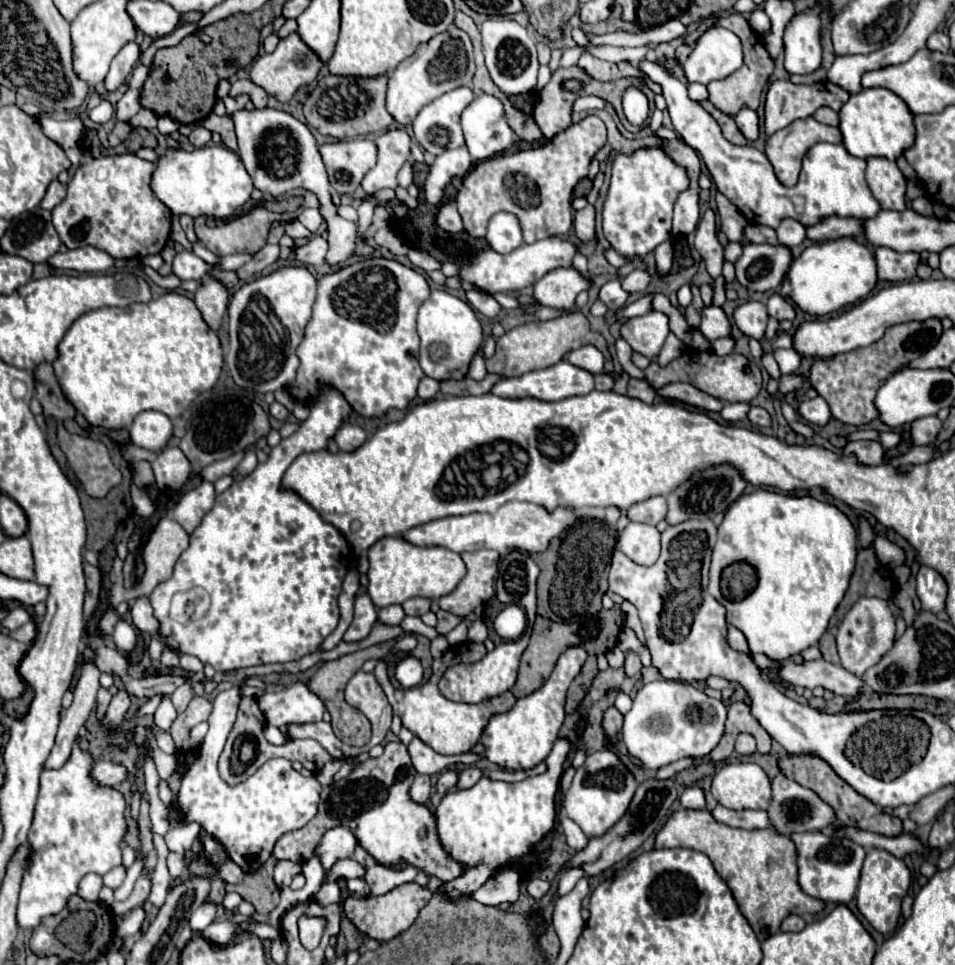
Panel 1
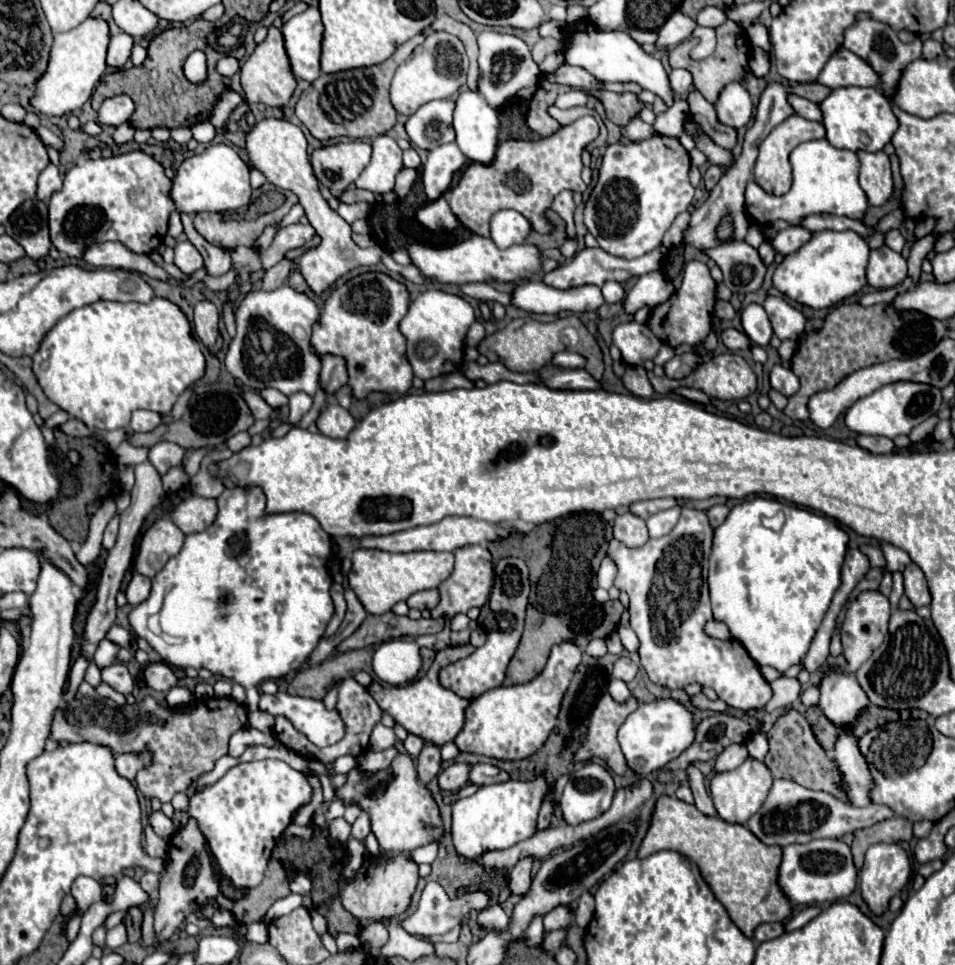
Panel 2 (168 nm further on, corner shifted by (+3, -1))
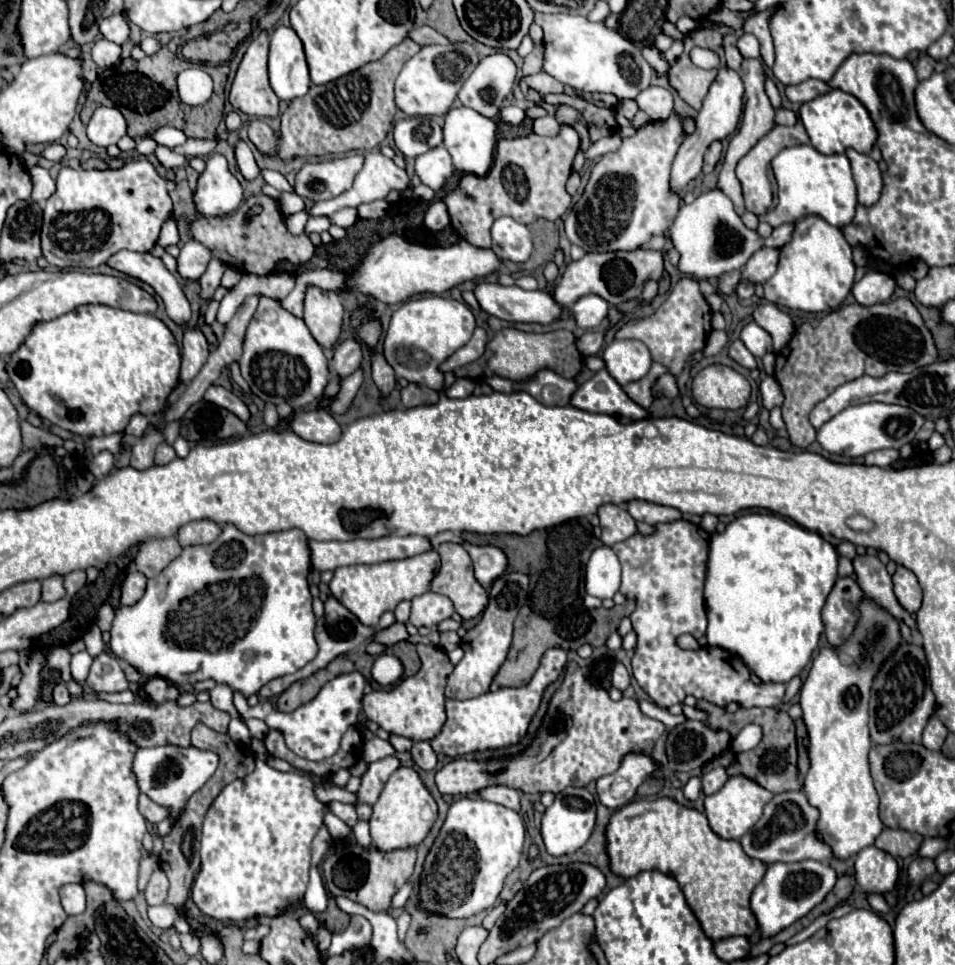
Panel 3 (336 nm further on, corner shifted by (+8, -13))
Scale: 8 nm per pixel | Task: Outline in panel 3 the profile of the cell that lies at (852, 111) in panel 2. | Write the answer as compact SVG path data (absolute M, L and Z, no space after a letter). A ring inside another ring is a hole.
M829 90L805 102L799 108L799 120L809 134L811 146L821 154L843 154L847 148L855 148L857 152L867 154L875 144L877 132L871 124L871 116L867 116L867 110L863 104L859 104L859 100L855 100L855 96L841 90Z

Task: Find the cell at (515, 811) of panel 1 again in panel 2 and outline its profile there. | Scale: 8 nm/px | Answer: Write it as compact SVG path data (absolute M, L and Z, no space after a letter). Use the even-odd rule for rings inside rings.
M538 774L532 780L506 780L500 784L480 786L476 794L458 800L452 806L454 848L458 850L458 854L466 848L466 856L474 854L476 858L486 850L504 850L532 838L538 832L536 820L546 792L548 782L544 774Z

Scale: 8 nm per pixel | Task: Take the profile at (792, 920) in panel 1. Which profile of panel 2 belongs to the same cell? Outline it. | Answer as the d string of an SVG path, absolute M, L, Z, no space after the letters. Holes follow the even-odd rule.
M774 922L774 924L760 924L760 928L756 928L756 932L754 932L754 940L764 942L764 940L778 938L780 934L784 934L784 924L782 924L782 922Z

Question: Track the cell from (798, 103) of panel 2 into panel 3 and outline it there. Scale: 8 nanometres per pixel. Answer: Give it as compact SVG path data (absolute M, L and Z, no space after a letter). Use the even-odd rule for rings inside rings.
M781 108L781 110L775 112L775 120L773 122L775 124L783 124L783 126L795 126L797 124L797 116L795 116L795 112L791 112L787 108Z

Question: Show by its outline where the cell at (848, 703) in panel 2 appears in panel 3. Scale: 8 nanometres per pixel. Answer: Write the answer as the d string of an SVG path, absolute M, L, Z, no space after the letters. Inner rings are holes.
M865 596L859 604L859 620L851 636L841 646L825 646L819 650L799 692L811 760L801 792L807 796L809 804L819 810L817 838L829 844L833 856L839 860L847 860L873 844L883 830L879 796L869 772L871 738L867 728L867 706L873 678L899 644L899 620Z

